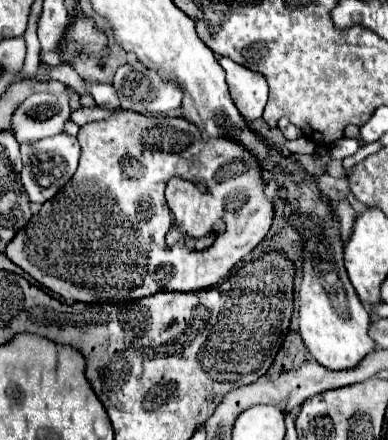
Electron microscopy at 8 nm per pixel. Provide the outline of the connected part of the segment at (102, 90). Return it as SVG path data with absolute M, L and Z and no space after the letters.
M86 82L86 92L96 100L100 108L118 108L120 100L112 88L112 84L102 82Z

